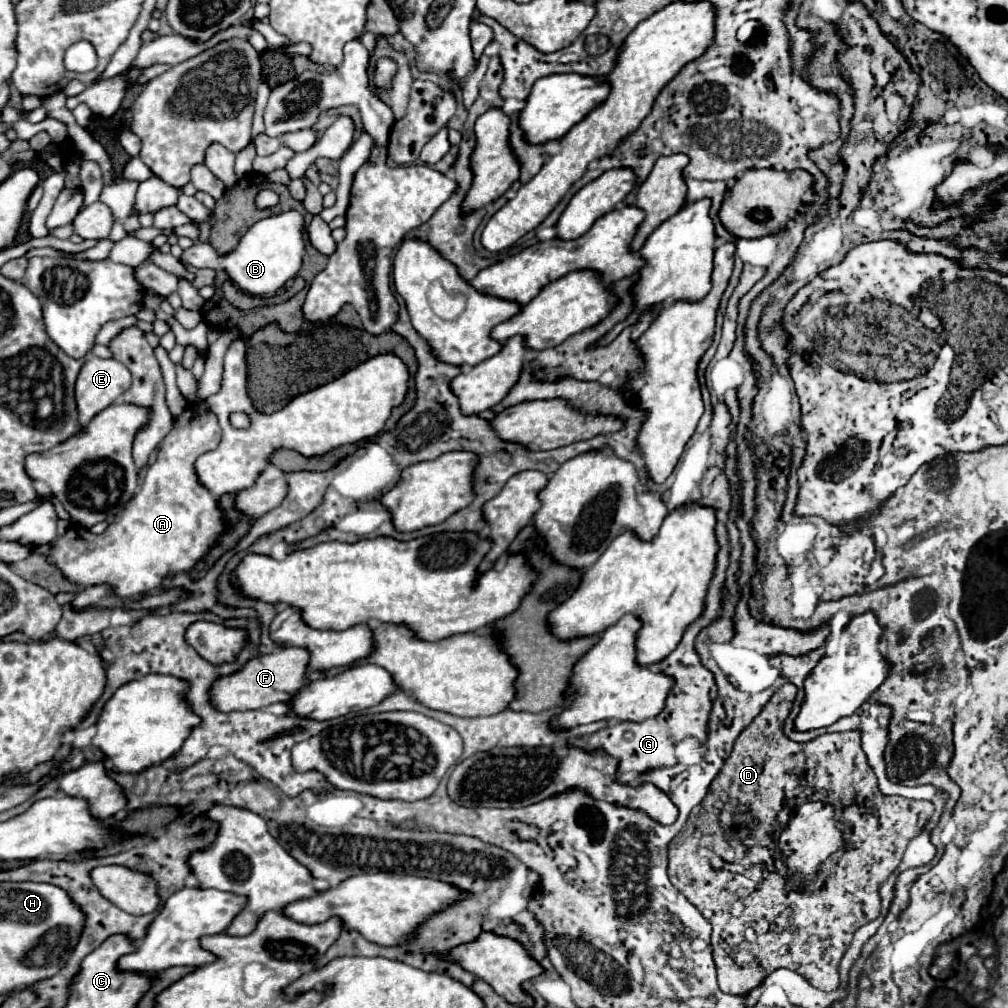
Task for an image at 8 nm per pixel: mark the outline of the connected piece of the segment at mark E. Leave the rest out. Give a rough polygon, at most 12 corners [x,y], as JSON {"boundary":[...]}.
{"boundary":[[86,357],[76,381],[88,425],[132,383],[114,358]]}

